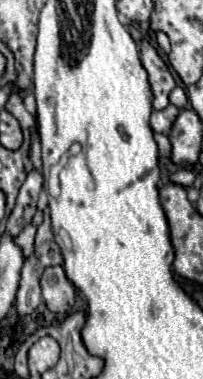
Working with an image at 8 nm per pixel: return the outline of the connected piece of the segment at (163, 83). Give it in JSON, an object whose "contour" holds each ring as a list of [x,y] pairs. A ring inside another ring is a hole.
{"contour":[[[142,40],[140,54],[142,54],[142,64],[150,76],[150,86],[154,92],[154,110],[162,110],[170,104],[168,94],[176,88],[174,76],[170,74],[168,66],[162,60],[162,56],[158,54],[158,50],[154,46],[150,46],[148,40]]]}

